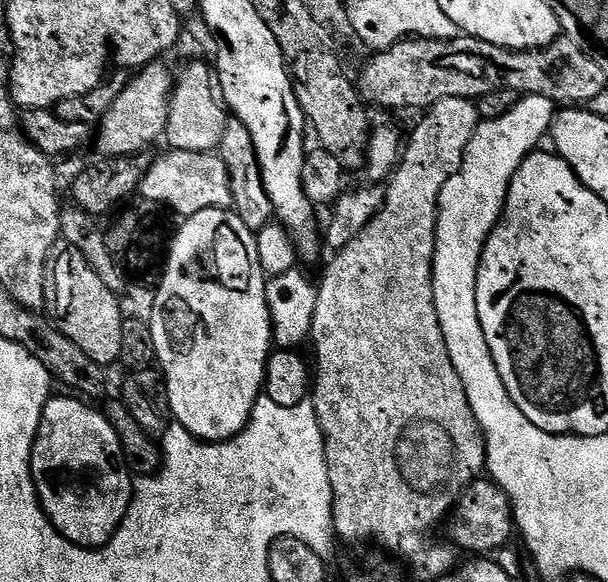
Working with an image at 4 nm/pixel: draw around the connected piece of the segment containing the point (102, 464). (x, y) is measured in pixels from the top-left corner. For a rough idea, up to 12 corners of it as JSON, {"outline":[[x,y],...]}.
{"outline":[[51,396],[30,474],[46,517],[101,549],[134,497],[101,408]]}

